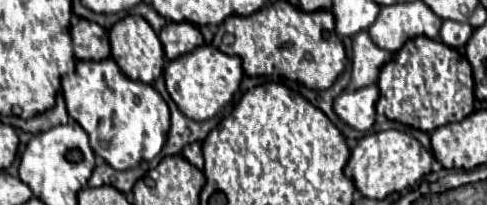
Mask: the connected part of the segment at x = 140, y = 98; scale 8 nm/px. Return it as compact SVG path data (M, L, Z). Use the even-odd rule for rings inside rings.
M111 57L105 61L77 61L75 73L65 75L61 85L69 115L89 135L91 149L113 169L131 169L159 155L169 131L169 107L151 85L125 77Z

